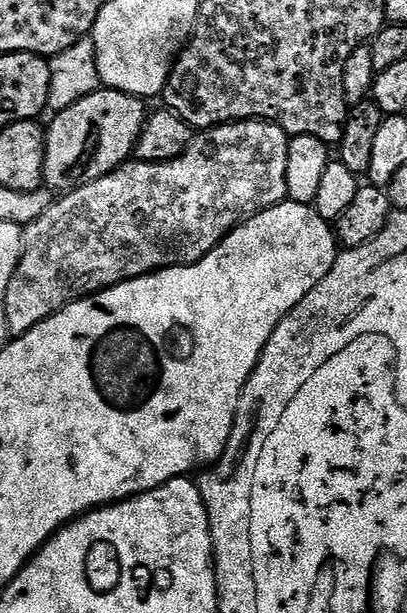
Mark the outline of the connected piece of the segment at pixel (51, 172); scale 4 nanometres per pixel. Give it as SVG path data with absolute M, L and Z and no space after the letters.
M98 88L91 96L60 111L45 130L44 185L57 192L76 190L130 161L147 117L142 99Z

